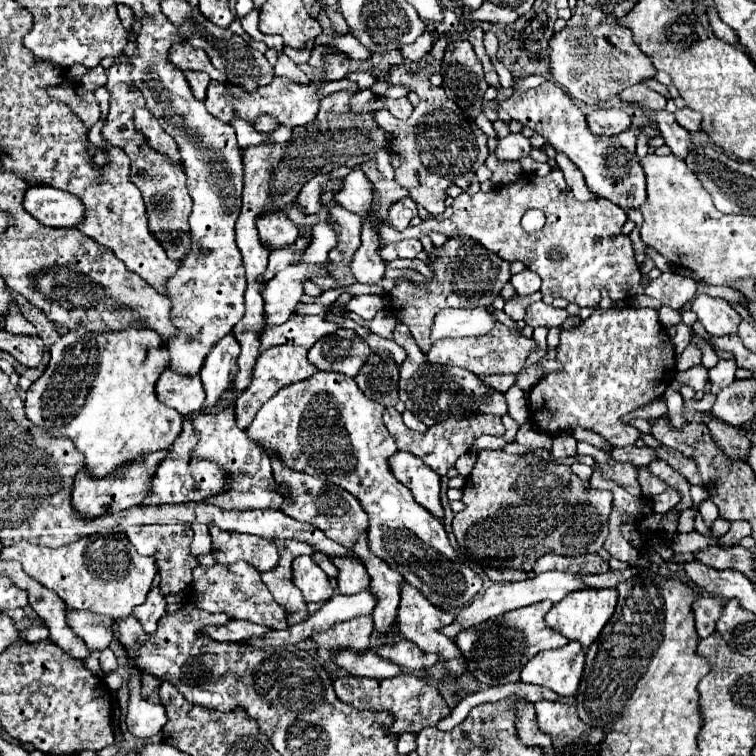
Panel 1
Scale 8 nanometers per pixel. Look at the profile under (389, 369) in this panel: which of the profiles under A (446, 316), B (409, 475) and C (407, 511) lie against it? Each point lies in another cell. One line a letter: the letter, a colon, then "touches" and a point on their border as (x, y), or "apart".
A: apart
B: apart
C: touches (366, 395)

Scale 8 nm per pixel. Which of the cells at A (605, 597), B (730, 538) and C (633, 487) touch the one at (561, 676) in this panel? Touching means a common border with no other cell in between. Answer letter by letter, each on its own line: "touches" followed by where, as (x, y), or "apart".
A: touches (579, 643)
B: apart
C: apart

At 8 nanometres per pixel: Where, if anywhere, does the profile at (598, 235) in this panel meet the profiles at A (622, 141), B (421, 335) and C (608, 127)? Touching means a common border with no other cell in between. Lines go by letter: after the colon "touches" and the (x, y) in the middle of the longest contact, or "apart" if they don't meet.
A: touches (612, 202)
B: touches (482, 245)
C: apart

